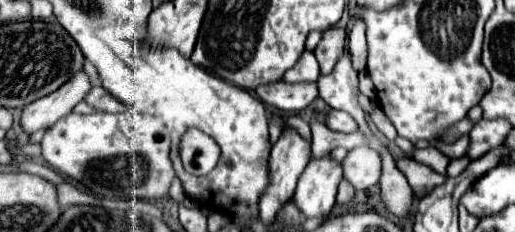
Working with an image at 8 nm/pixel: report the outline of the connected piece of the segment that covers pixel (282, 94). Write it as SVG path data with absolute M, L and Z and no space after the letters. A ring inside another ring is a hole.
M275 81L269 85L257 87L255 93L271 109L277 109L281 113L299 113L317 97L317 83L289 85L283 81Z

